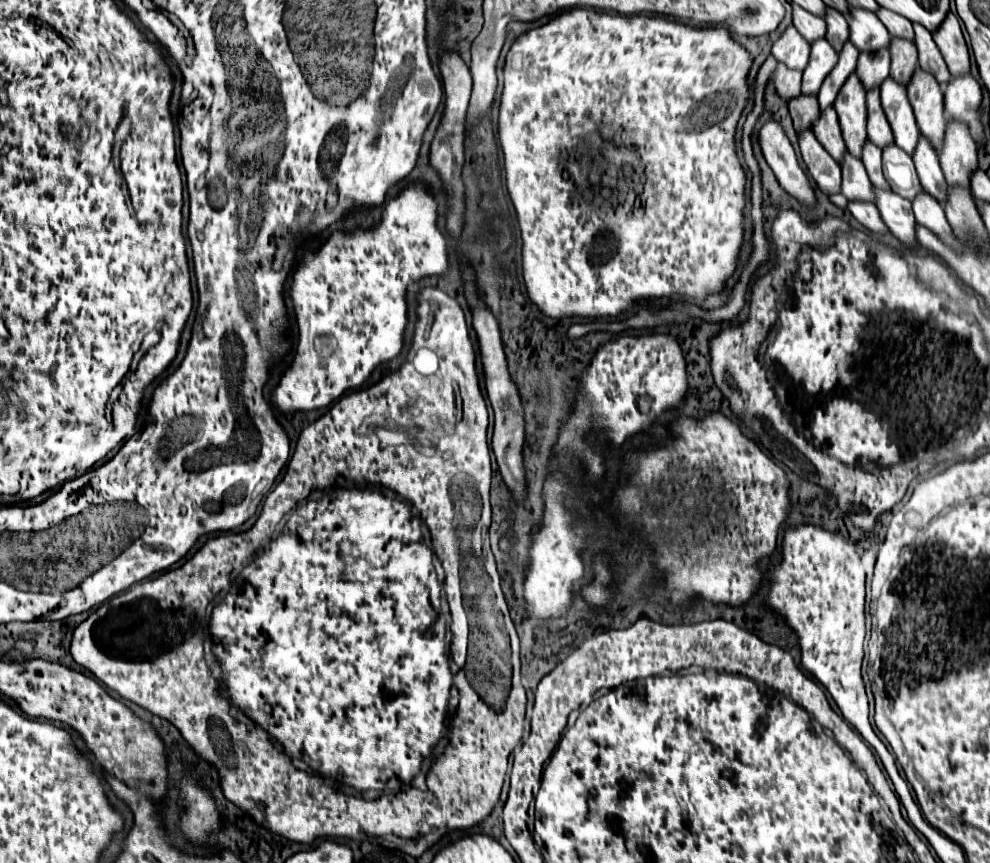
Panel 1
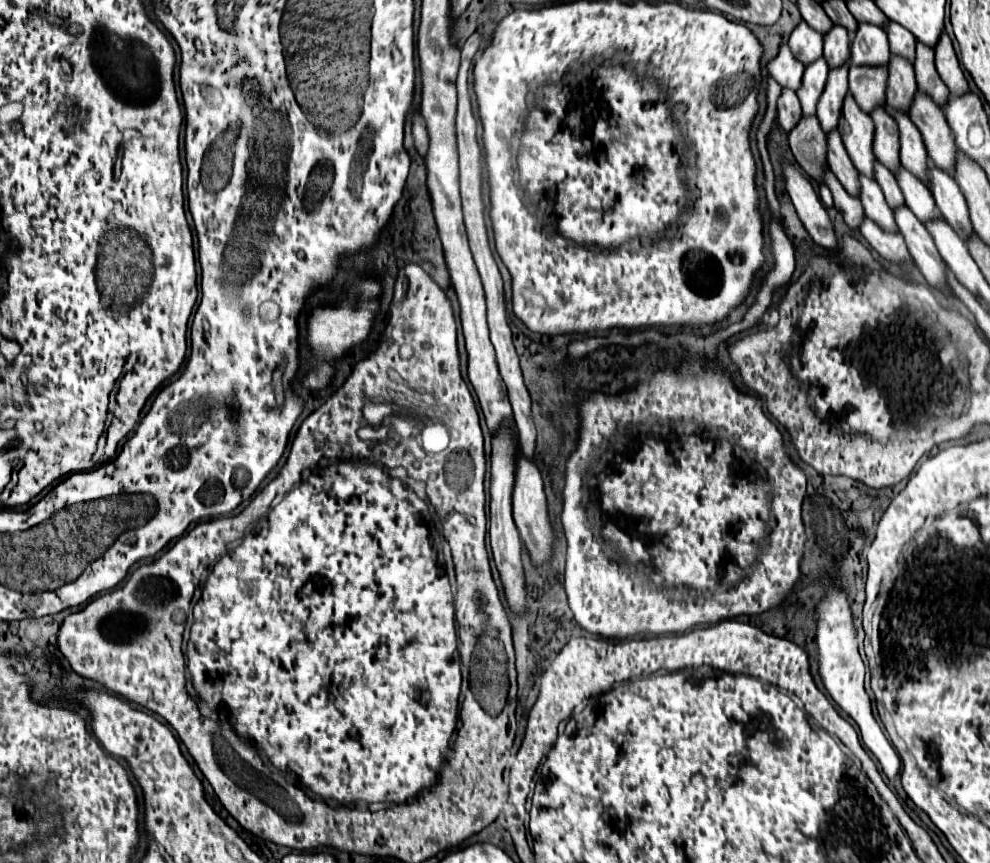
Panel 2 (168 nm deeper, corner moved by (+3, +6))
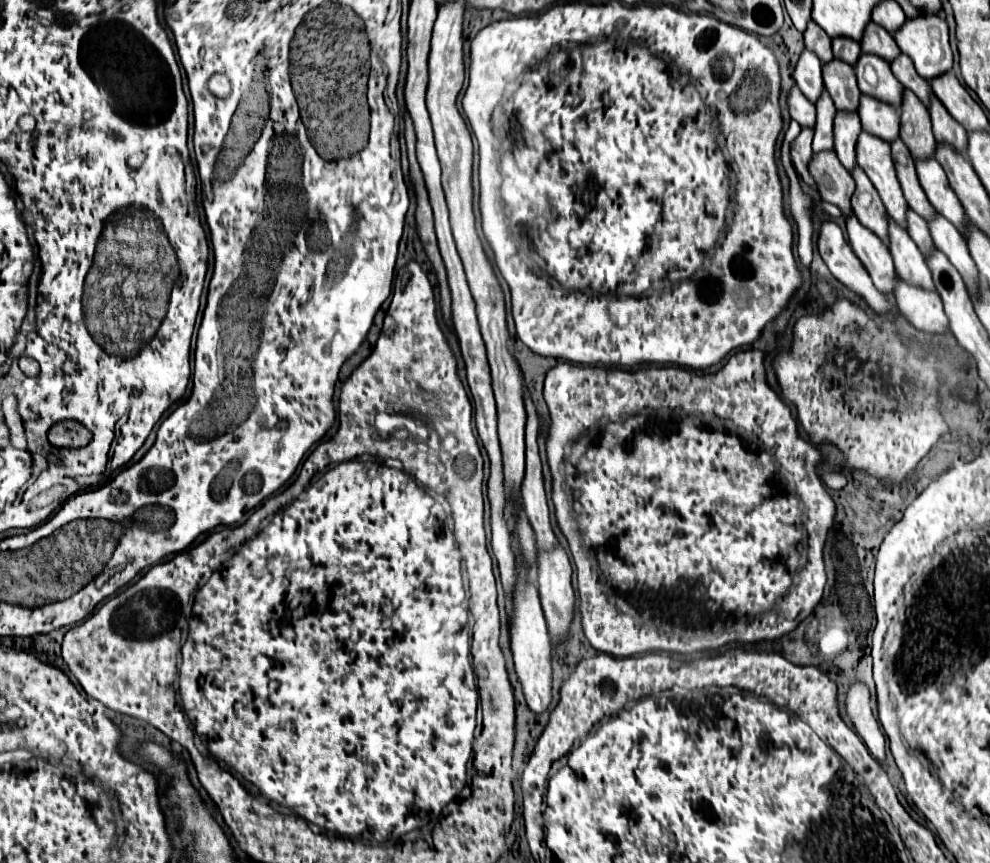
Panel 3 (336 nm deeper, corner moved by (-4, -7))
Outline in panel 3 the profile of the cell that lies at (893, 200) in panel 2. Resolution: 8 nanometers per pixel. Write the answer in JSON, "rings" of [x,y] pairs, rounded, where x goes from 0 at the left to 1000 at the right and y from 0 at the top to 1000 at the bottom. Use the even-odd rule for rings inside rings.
{"rings":[[[917,242],[917,258],[915,258],[915,265],[917,265],[917,272],[923,277],[923,282],[929,286],[931,293],[935,293],[941,284],[941,277],[939,277],[939,270],[937,270],[937,261],[935,256],[923,247],[921,242]]]}

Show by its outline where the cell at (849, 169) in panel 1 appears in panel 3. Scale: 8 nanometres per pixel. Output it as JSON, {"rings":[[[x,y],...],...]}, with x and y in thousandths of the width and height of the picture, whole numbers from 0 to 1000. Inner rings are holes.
{"rings":[[[897,251],[897,289],[903,300],[905,316],[911,323],[915,323],[923,330],[929,330],[933,335],[943,335],[939,312],[935,309],[929,289],[919,277],[915,265],[905,261],[905,256],[901,256],[901,251]]]}

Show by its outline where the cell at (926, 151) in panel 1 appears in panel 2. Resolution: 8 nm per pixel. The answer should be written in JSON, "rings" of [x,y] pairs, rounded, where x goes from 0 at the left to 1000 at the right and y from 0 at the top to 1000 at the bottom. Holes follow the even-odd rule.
{"rings":[[[940,192],[940,225],[946,234],[946,241],[951,250],[957,255],[957,260],[973,276],[979,278],[983,273],[983,260],[979,253],[979,241],[975,227],[971,227],[971,220],[967,211],[953,197]]]}

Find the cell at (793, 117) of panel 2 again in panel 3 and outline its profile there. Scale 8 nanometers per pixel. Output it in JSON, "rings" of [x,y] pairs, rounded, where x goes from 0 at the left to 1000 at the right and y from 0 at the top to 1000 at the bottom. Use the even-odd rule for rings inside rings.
{"rings":[[[810,149],[808,156],[798,166],[798,177],[800,177],[800,187],[804,198],[808,200],[808,205],[816,212],[822,214],[818,200],[816,200],[816,187],[820,182],[820,149]]]}

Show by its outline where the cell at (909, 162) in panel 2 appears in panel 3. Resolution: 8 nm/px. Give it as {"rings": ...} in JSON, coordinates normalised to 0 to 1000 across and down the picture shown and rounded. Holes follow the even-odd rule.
{"rings":[[[943,182],[937,184],[929,184],[925,187],[925,200],[927,200],[927,210],[931,214],[931,219],[935,221],[935,228],[939,231],[941,240],[954,249],[960,258],[964,258],[970,270],[976,268],[976,247],[966,228],[966,224],[962,221],[962,217],[958,214],[956,200],[949,194],[949,189]]]}

